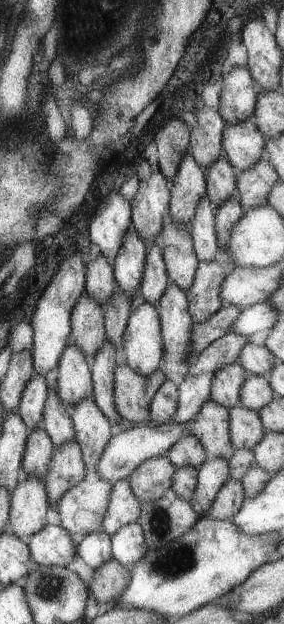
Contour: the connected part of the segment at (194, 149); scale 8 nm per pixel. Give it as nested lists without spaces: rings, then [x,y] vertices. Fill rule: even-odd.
[[[202,104],[196,110],[198,128],[189,132],[189,153],[198,165],[208,169],[221,157],[227,123],[217,109]]]

